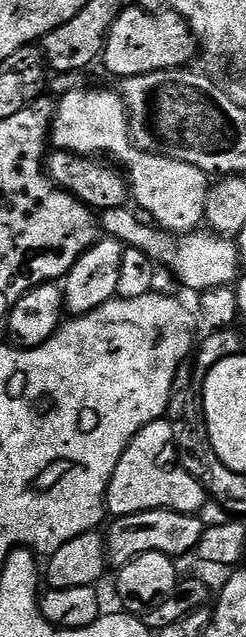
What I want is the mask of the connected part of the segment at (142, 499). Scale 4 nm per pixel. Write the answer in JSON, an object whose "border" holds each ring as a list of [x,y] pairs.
{"border":[[[161,418],[148,424],[143,430],[143,434],[136,437],[129,444],[128,449],[122,454],[118,466],[108,483],[108,494],[106,497],[106,508],[113,517],[129,516],[138,514],[146,510],[174,510],[175,512],[191,512],[193,514],[203,513],[204,496],[206,500],[206,488],[203,483],[195,480],[183,468],[163,468],[160,464],[152,461],[152,456],[148,453],[147,436],[168,436],[173,435],[173,428],[167,419]]]}

